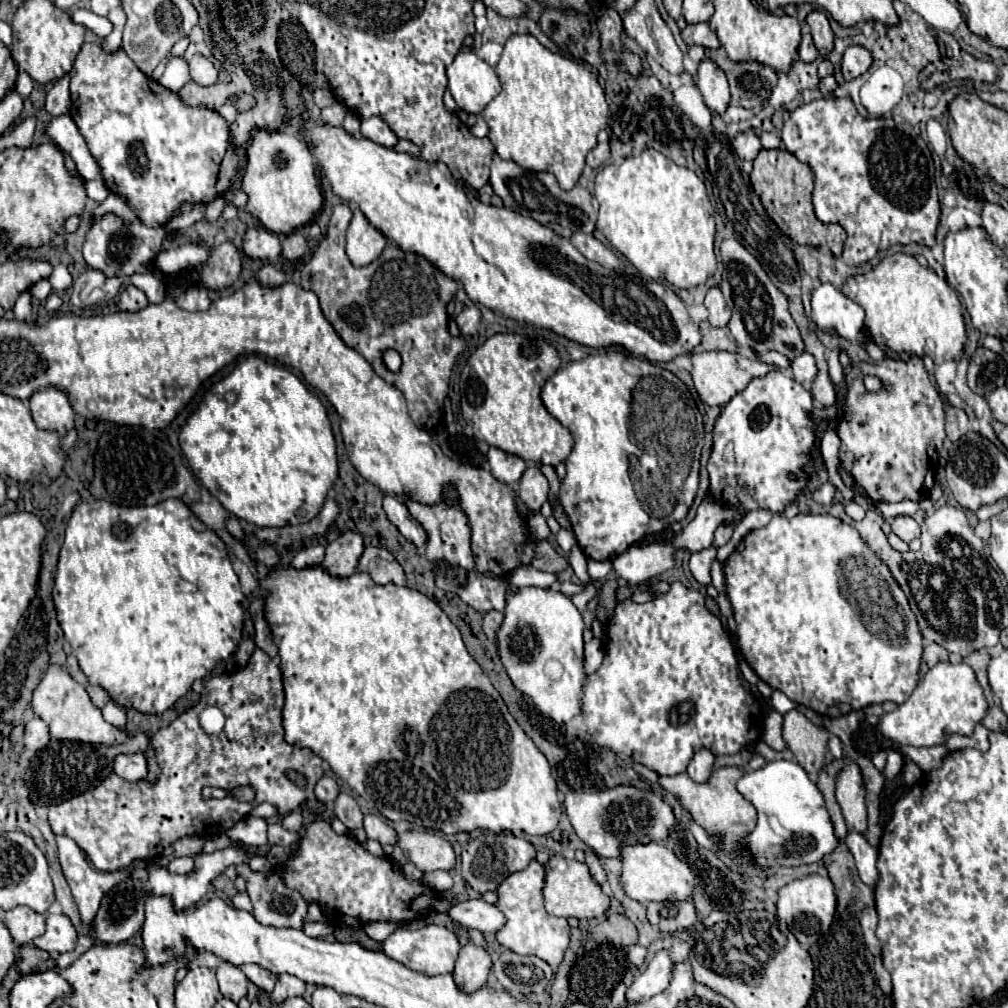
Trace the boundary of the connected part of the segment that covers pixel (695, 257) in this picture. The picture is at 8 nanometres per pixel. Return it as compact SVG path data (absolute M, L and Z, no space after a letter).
M648 148L640 156L626 158L620 166L604 166L596 174L596 200L600 204L596 228L612 244L612 248L624 254L644 276L652 280L666 280L676 288L692 288L704 284L716 272L714 208L704 182L692 170L676 166L658 150Z

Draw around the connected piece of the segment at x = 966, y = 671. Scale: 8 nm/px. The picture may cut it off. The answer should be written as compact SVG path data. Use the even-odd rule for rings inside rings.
M938 662L934 668L928 670L924 680L916 686L916 690L904 704L880 718L878 730L896 744L936 746L942 744L942 738L948 734L970 736L972 728L982 722L986 714L988 702L984 698L982 686L976 680L974 670L964 662Z

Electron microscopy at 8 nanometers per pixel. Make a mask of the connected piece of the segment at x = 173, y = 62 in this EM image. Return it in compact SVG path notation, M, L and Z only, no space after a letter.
M168 56L168 64L166 64L166 70L160 78L160 84L164 88L170 88L170 90L178 90L182 88L184 84L190 82L190 72L188 72L188 62L180 56Z

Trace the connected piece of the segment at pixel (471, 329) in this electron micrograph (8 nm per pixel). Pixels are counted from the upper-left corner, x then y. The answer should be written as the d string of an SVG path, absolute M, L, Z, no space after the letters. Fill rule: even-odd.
M466 306L466 308L456 316L456 324L458 324L458 328L460 328L460 332L462 332L464 336L474 334L474 332L478 330L478 326L480 326L480 320L482 320L482 316L480 316L480 310L478 310L476 306Z

